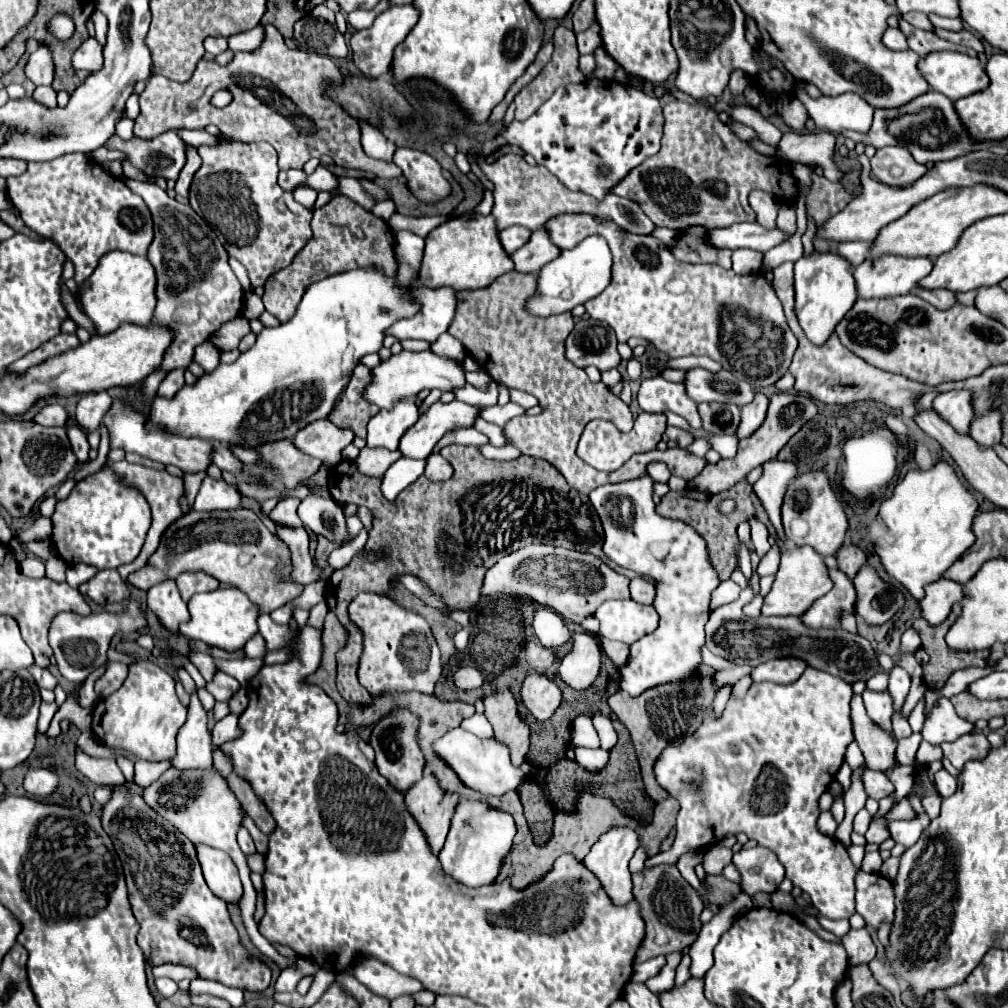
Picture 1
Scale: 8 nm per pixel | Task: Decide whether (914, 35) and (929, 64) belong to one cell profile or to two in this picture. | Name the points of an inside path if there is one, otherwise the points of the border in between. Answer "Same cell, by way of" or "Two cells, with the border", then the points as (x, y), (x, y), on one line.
Two cells, with the border (920, 56), (924, 57), (924, 55), (929, 55), (938, 51), (964, 52), (968, 55), (976, 56)

